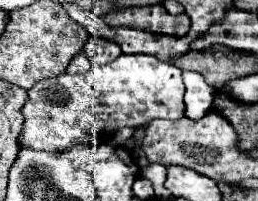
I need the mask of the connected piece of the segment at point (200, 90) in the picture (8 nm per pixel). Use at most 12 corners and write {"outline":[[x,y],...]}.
{"outline":[[184,71],[185,115],[198,121],[210,111],[214,89]]}

